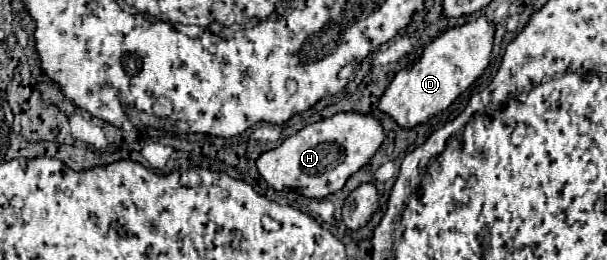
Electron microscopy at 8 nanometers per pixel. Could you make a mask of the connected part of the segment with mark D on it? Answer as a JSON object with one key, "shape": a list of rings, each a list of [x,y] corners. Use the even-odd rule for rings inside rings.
{"shape":[[[479,17],[473,23],[447,29],[425,47],[421,59],[415,65],[395,73],[379,101],[379,111],[389,115],[403,129],[427,123],[431,117],[445,111],[475,79],[481,77],[489,65],[491,47],[493,23],[489,23],[487,17]]]}

